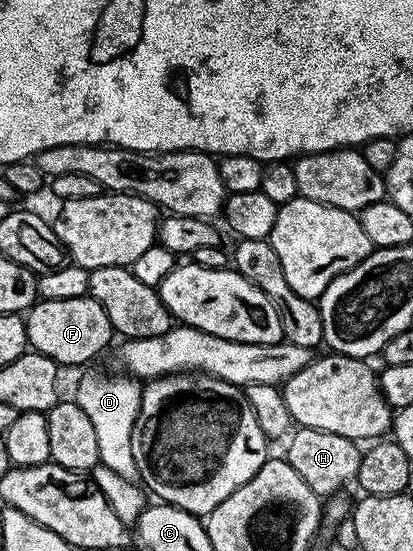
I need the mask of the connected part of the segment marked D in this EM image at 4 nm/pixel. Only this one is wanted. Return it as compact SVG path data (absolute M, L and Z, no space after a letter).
M87 373L79 381L73 393L73 399L85 411L97 434L97 451L99 465L102 468L121 475L121 479L138 482L139 472L133 459L133 423L137 423L137 411L141 407L143 385L130 376L98 377L95 373Z

